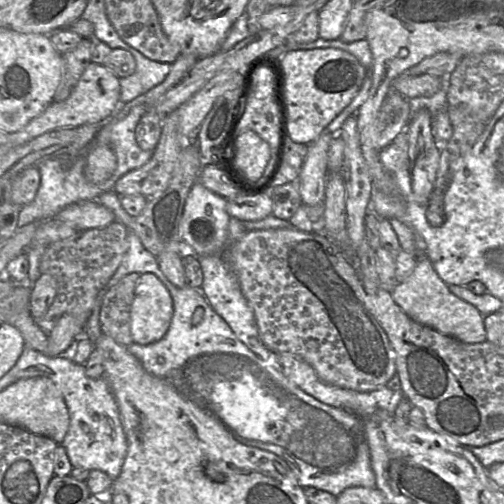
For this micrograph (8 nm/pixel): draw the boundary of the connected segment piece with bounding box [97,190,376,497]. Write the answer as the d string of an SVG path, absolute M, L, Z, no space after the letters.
M114 190L102 193L97 201L110 209L115 221L128 229L129 249L111 277L105 290L130 273L152 273L164 284L173 301L173 316L165 336L148 345L132 343L127 346L153 376L168 381L181 395L205 408L219 418L245 444L269 451L281 457L305 489L313 487L337 497L349 487L376 487L371 467L369 447L363 429L363 419L353 412L324 404L307 394L284 374L253 353L241 342L226 321L211 307L201 289L176 287L162 273L158 259L146 250L134 231L134 218L122 207L121 196Z

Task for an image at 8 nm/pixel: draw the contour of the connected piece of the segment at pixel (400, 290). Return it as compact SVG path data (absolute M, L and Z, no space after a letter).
M426 254L417 255L413 273L393 290L395 303L415 322L468 344L486 341L485 317L471 304L455 296L438 276Z

